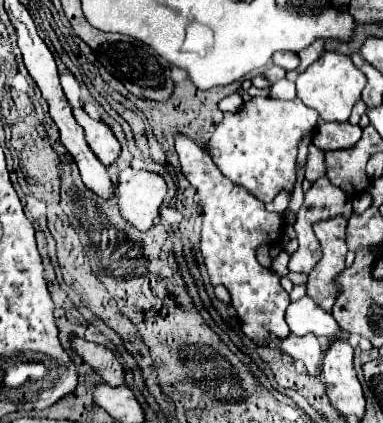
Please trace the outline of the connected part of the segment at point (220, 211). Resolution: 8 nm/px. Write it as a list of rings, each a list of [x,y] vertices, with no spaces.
[[[184,133],[174,135],[174,147],[180,157],[182,175],[190,181],[200,197],[198,207],[202,211],[200,231],[200,253],[212,285],[224,285],[232,297],[232,307],[246,337],[256,341],[260,347],[268,345],[270,335],[278,339],[288,337],[290,329],[284,321],[284,311],[290,305],[288,293],[280,285],[270,269],[262,267],[256,259],[260,245],[278,245],[284,235],[284,215],[266,211],[264,203],[248,193],[244,187],[228,181],[218,167],[212,163],[208,149]]]

